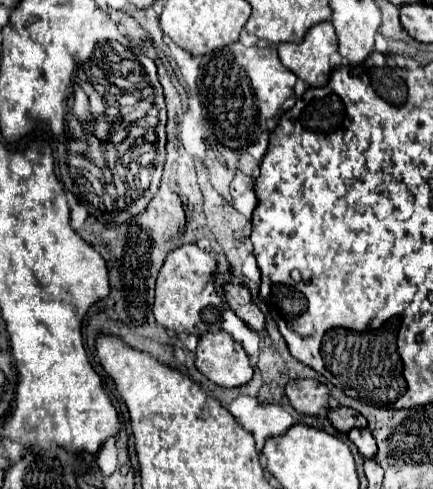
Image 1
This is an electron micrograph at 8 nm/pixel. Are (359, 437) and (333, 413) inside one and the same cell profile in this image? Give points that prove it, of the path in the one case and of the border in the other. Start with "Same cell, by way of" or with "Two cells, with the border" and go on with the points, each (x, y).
Two cells, with the border (347, 434), (348, 432), (350, 432), (350, 430), (353, 430), (354, 428), (362, 429), (367, 427)

